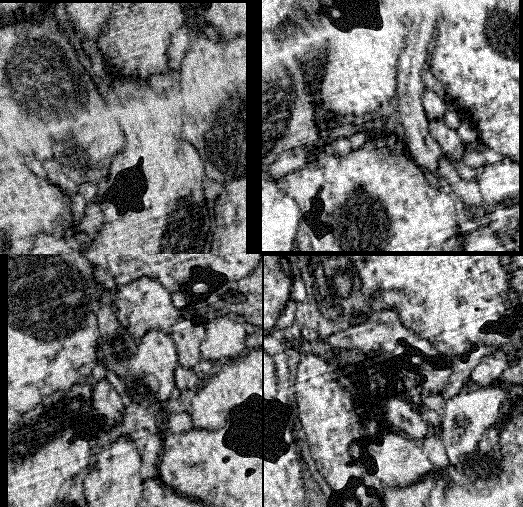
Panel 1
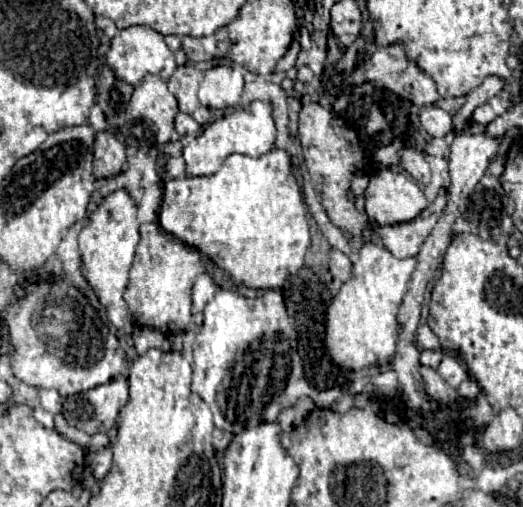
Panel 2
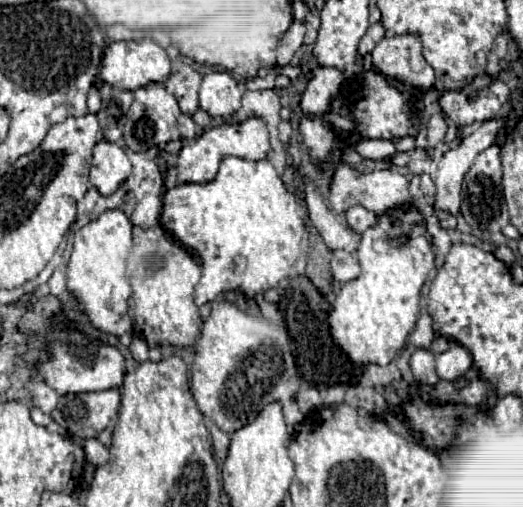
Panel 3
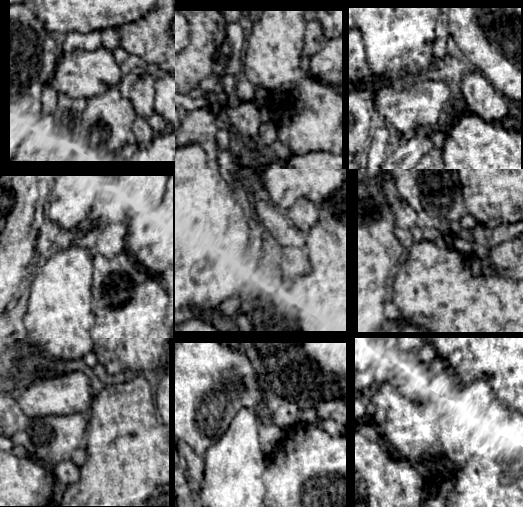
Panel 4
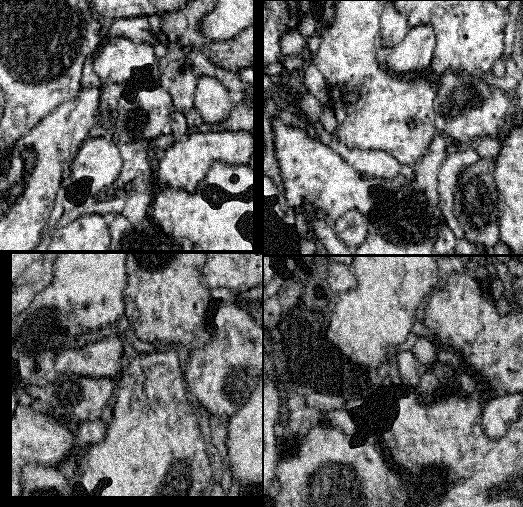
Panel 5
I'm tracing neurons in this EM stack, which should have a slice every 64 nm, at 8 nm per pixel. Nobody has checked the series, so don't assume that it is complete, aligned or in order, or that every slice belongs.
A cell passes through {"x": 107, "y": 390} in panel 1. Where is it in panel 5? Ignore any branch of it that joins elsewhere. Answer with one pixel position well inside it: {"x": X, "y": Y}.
{"x": 99, "y": 163}

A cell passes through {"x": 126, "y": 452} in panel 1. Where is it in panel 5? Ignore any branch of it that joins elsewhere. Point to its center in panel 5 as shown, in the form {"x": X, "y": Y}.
{"x": 88, "y": 292}

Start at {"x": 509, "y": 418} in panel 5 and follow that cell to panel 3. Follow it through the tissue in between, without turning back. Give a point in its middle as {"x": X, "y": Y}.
{"x": 508, "y": 415}

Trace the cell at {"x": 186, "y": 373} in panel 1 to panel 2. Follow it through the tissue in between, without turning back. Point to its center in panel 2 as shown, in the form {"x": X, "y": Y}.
{"x": 185, "y": 125}

